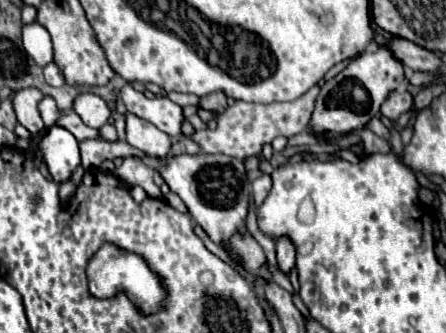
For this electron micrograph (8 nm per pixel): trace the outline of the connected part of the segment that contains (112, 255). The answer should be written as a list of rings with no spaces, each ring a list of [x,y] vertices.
[[[102,244],[98,252],[88,260],[86,264],[86,276],[88,276],[88,292],[94,298],[114,298],[116,294],[126,294],[132,304],[136,304],[138,312],[142,314],[156,314],[164,308],[164,302],[168,298],[164,278],[160,278],[156,272],[148,268],[148,262],[134,252],[126,252],[114,244]]]

